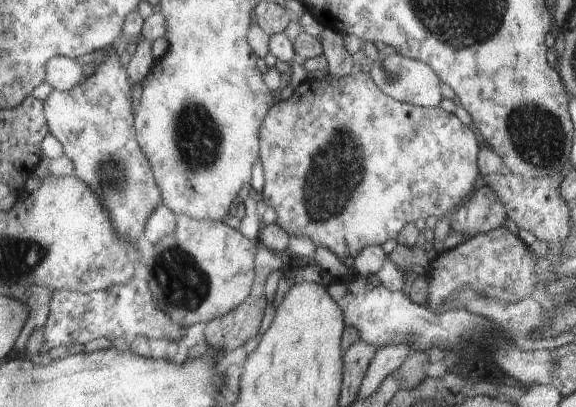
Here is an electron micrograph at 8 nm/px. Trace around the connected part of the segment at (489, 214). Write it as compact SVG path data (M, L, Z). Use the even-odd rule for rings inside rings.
M485 185L447 218L451 231L459 232L466 241L500 228L506 221L506 211L496 192Z

